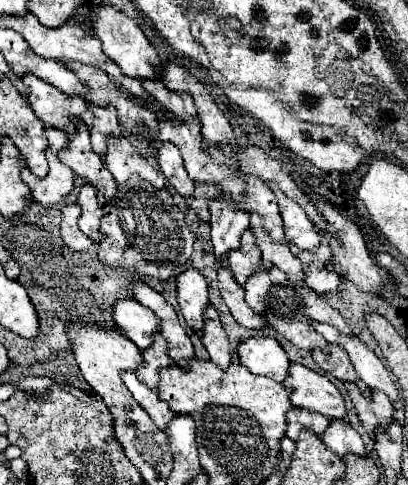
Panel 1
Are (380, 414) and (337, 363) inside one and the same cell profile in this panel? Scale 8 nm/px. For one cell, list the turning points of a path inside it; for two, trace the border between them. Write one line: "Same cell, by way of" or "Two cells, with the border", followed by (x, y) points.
Two cells, with the border (344, 382), (350, 381), (357, 383), (357, 385), (359, 385), (360, 392), (365, 397), (369, 397), (371, 389)

